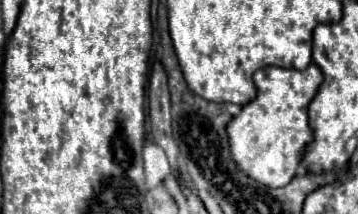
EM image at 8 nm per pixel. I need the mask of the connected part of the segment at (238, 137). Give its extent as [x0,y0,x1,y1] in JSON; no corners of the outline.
[227,62,323,188]

